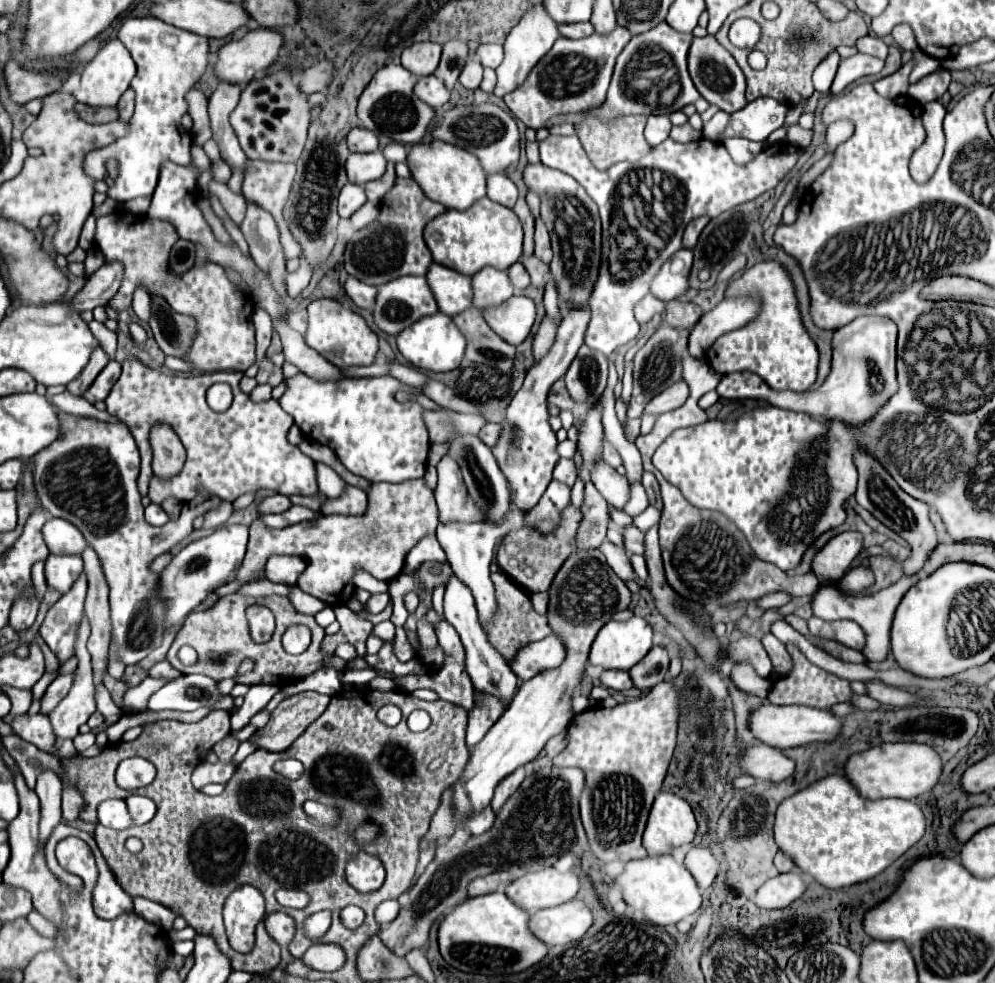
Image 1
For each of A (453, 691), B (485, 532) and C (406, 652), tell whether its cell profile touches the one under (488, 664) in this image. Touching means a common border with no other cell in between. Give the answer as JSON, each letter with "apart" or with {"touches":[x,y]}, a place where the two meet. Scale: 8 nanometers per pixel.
{"A":{"touches":[464,652]},"B":{"touches":[472,594]},"C":"apart"}

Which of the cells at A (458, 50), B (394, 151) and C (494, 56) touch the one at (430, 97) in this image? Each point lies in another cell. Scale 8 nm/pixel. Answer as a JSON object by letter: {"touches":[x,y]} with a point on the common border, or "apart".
{"A":{"touches":[442,81]},"B":"apart","C":"apart"}

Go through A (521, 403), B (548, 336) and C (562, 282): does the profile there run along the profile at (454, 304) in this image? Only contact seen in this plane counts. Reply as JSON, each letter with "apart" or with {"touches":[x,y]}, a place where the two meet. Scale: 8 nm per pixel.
{"A":"apart","B":"apart","C":"apart"}

